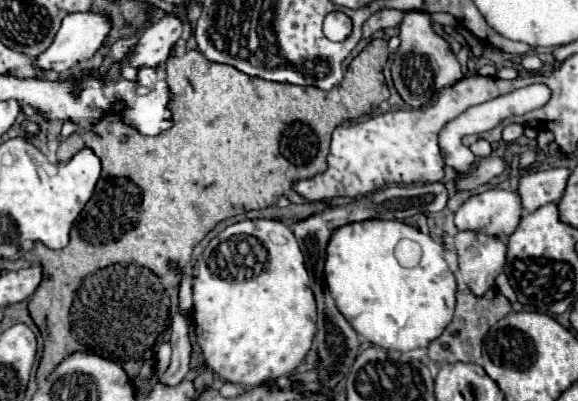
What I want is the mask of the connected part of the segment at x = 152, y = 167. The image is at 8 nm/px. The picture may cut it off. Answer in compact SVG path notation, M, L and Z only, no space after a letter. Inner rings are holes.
M372 40L354 58L354 68L348 66L342 86L324 92L316 86L302 88L252 78L234 66L208 62L208 58L198 50L190 50L184 56L170 56L166 60L166 84L172 92L168 108L174 124L158 136L142 136L136 128L124 124L122 110L126 106L120 100L114 102L110 110L88 128L88 132L82 132L84 144L102 160L102 178L72 226L68 246L52 250L42 242L36 242L34 248L24 254L28 262L44 268L44 282L40 282L28 304L30 316L44 338L36 382L42 382L68 354L76 350L118 360L128 376L136 378L142 364L152 358L152 350L158 338L166 332L174 306L178 306L178 284L182 270L191 263L194 246L220 222L220 214L228 214L228 218L238 216L246 212L246 204L248 210L268 208L284 192L290 192L292 182L324 172L330 132L344 120L370 114L380 102L388 100L390 92L382 74L386 60L386 40ZM246 124L248 130L252 126L252 132L248 134ZM234 144L240 148L228 150L228 146L234 148Z

